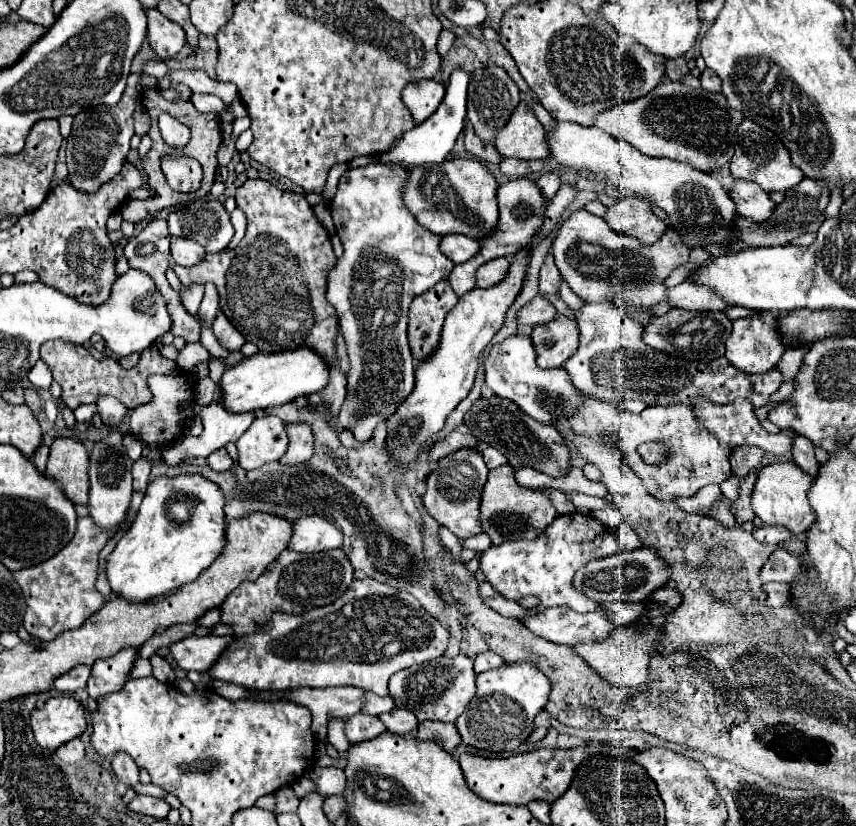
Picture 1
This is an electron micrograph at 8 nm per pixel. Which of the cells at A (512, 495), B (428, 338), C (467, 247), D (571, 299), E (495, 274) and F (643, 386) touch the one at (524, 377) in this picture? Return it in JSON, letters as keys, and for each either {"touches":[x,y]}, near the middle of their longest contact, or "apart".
{"A":"apart","B":"apart","C":"apart","D":"apart","E":"apart","F":{"touches":[572,381]}}

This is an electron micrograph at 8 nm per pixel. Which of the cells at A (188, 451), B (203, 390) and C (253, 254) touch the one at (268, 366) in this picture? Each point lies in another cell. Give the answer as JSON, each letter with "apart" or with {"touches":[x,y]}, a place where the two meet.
{"A":{"touches":[230,411]},"B":{"touches":[217,391]},"C":{"touches":[312,350]}}

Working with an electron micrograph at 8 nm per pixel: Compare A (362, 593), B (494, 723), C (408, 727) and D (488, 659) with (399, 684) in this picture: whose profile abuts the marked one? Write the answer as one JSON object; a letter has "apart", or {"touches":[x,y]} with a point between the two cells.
{"A":{"touches":[410,666]},"B":{"touches":[469,700]},"C":{"touches":[408,710]},"D":{"touches":[473,668]}}

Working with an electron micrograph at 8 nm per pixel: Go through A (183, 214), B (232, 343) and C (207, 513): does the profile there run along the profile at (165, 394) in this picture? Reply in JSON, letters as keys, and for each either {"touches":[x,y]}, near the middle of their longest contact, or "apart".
{"A":"apart","B":"apart","C":"apart"}

